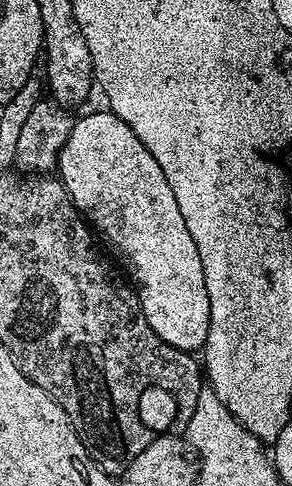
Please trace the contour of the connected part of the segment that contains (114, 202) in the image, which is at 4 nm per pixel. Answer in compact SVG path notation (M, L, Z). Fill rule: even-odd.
M112 111L78 116L73 122L71 135L67 135L67 143L63 143L56 172L82 217L100 236L102 233L129 264L129 273L133 276L131 281L151 331L155 331L163 343L184 353L196 354L204 350L211 312L199 247L195 247L191 231L187 231L187 223L179 211L171 183L167 183L167 175L163 175L163 167L159 167L159 163L155 163L155 155L139 143L139 135L135 135L135 131L131 131L131 127L127 127L127 123Z

